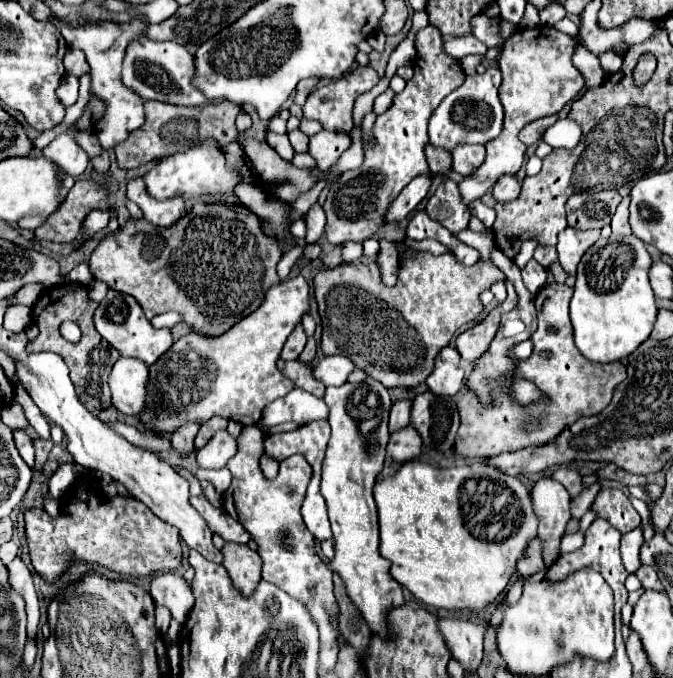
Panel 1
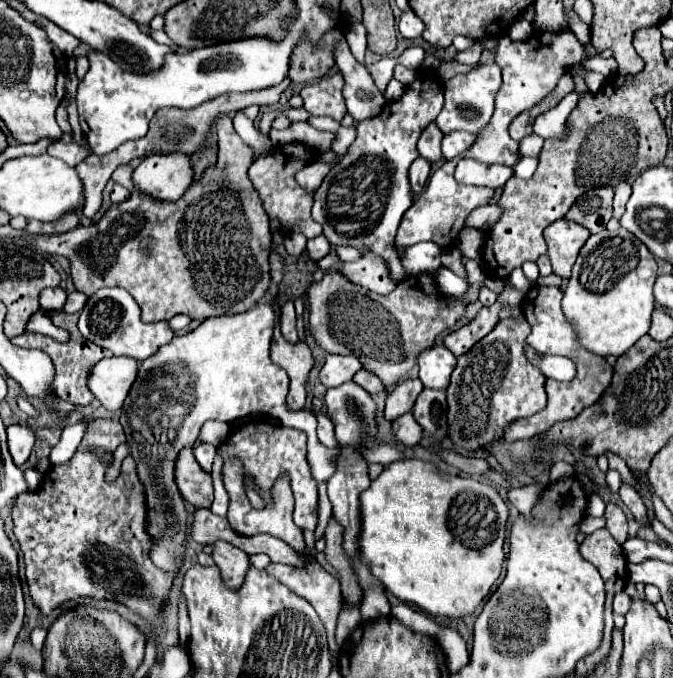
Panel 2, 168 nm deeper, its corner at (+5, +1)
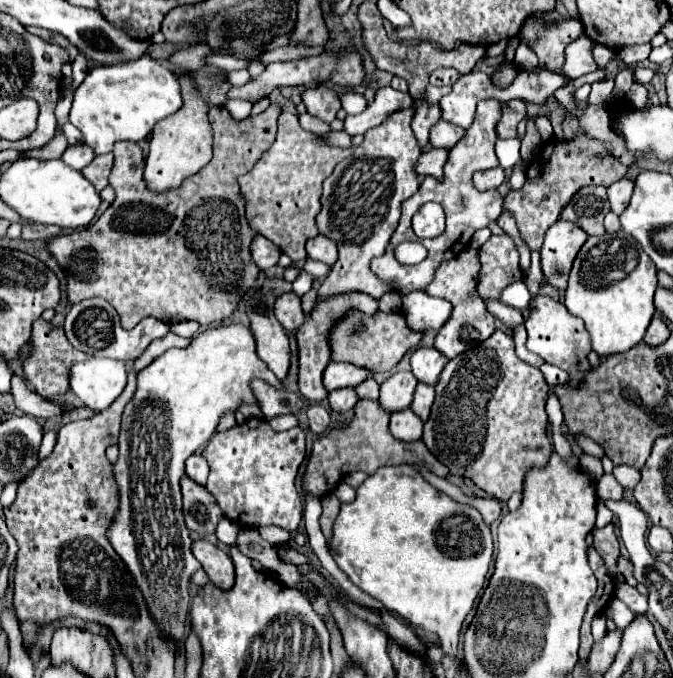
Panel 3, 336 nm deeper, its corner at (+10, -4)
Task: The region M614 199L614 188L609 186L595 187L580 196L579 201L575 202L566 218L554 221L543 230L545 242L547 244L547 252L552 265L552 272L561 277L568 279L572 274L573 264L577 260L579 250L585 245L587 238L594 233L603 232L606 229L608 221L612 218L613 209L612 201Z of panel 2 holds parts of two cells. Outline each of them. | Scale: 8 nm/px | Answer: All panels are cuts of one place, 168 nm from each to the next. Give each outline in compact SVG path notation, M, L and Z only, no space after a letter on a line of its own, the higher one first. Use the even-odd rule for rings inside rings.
M601 186L590 189L570 207L566 218L583 225L592 234L603 232L613 215L613 199L612 187Z
M567 218L554 221L543 230L547 244L546 254L550 259L552 272L556 276L562 279L568 279L571 276L579 250L591 234L583 225Z

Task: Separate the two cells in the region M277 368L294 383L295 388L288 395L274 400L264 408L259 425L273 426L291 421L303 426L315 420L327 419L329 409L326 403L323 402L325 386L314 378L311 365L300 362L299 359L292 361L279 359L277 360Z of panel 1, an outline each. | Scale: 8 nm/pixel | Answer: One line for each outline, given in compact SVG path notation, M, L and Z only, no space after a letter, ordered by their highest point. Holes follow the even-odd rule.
M279 359L277 360L277 368L294 383L296 388L313 394L316 398L323 399L325 386L314 378L311 365L300 362L299 359L292 361Z
M295 387L288 395L264 408L259 425L273 426L291 421L303 426L315 420L327 419L328 415L329 409L323 399Z

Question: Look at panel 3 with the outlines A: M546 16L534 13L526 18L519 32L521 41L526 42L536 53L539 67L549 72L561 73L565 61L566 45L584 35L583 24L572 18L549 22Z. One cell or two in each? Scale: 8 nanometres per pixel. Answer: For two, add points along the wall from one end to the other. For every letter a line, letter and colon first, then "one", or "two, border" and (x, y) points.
A: one

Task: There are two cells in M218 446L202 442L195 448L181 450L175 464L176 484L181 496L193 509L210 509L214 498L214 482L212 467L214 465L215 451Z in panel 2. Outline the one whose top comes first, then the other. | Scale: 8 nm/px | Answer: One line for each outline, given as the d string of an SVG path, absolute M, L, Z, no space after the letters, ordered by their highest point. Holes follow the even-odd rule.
M207 442L199 443L195 448L192 448L193 456L195 456L197 463L203 468L203 471L209 474L212 473L217 448L218 446Z
M192 448L181 450L175 464L176 484L181 496L193 509L210 509L214 498L212 475L203 471Z

